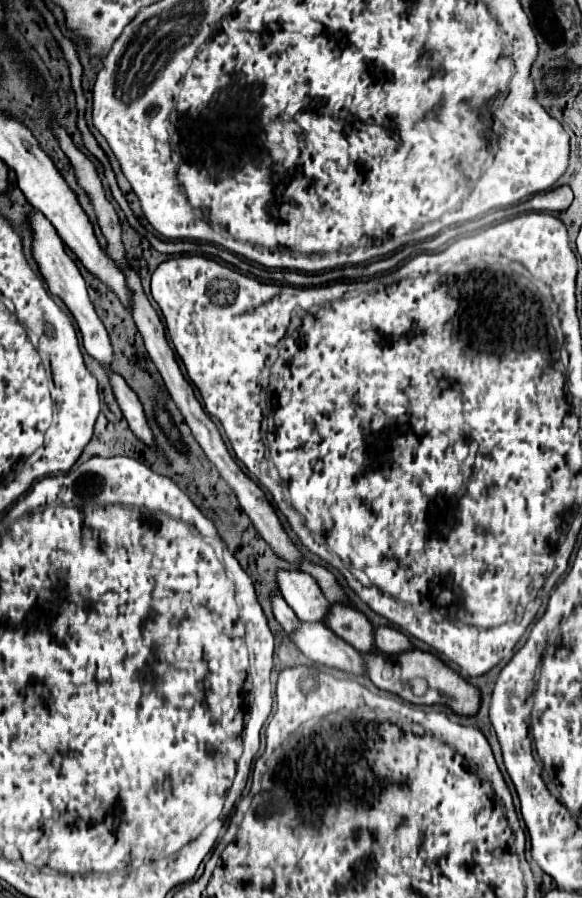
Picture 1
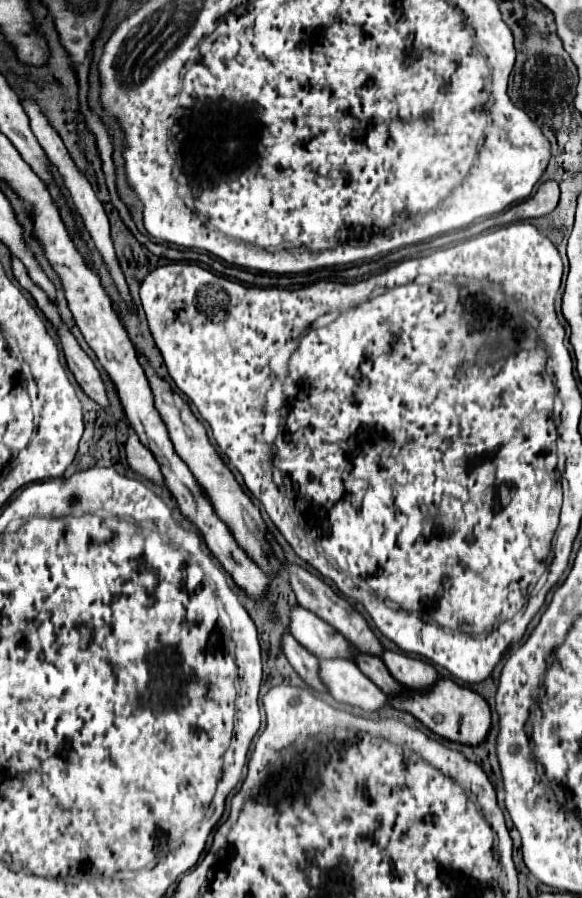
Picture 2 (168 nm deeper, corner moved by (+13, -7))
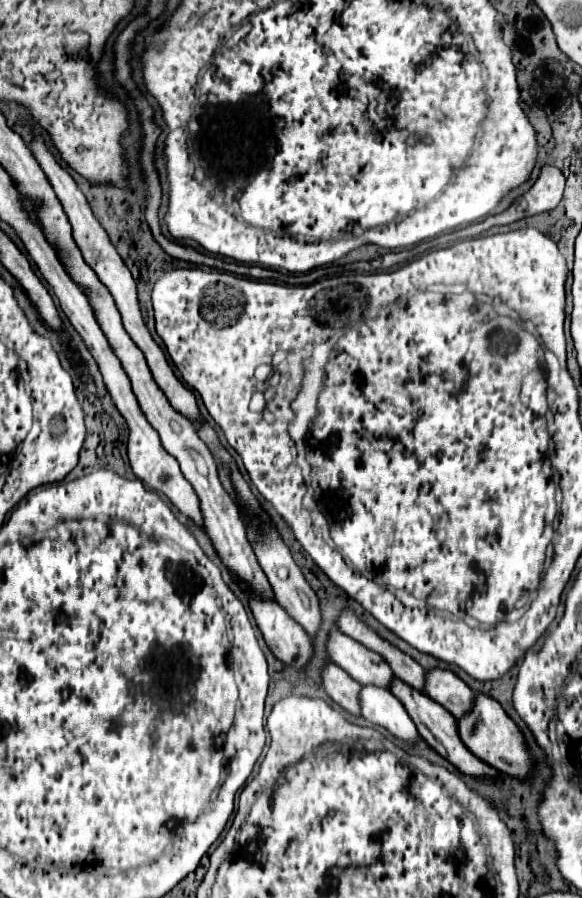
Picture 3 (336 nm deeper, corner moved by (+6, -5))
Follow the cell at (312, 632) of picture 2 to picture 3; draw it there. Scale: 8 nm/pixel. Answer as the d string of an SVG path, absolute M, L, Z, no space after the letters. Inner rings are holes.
M332 630L328 652L334 664L346 670L362 686L380 686L390 690L394 672L388 662L374 650L366 650L364 644L352 640L340 630Z

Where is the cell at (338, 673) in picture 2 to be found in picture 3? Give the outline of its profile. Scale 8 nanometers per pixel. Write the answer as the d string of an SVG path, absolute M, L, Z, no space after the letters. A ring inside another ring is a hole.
M364 686L360 692L360 706L362 706L362 716L376 724L386 728L394 738L404 740L406 744L418 744L418 730L400 704L400 700L384 688L376 686Z

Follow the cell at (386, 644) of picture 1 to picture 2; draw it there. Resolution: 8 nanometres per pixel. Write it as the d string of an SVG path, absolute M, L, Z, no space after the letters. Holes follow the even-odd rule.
M383 650L381 660L391 672L391 676L407 688L425 690L433 686L435 680L439 680L439 674L435 672L435 668L429 662L423 662L419 658L409 658L405 654Z

